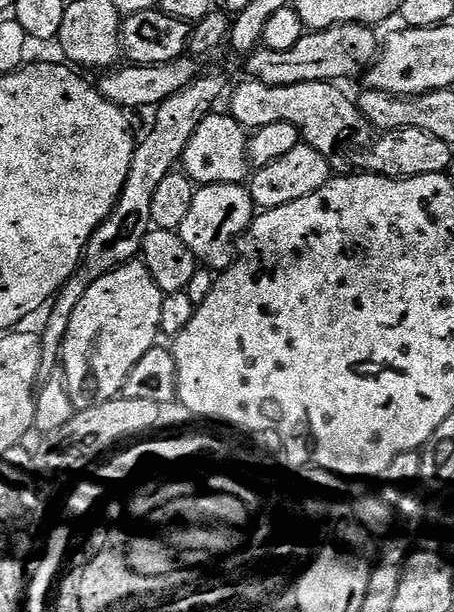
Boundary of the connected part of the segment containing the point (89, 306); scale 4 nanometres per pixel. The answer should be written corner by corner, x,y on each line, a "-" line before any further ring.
143,260
127,261
114,271
102,275
82,295
82,303
74,307
70,315
70,331
66,331
64,351
62,354
62,372
72,401
78,407
87,407
101,399
121,396
126,383
126,375
130,375
134,363
146,355
161,336
160,320
162,319
162,299
165,293
150,275

